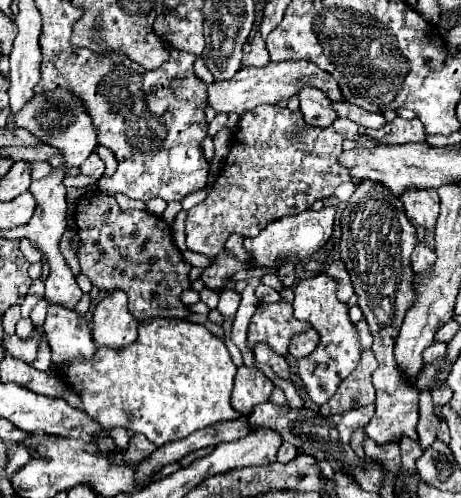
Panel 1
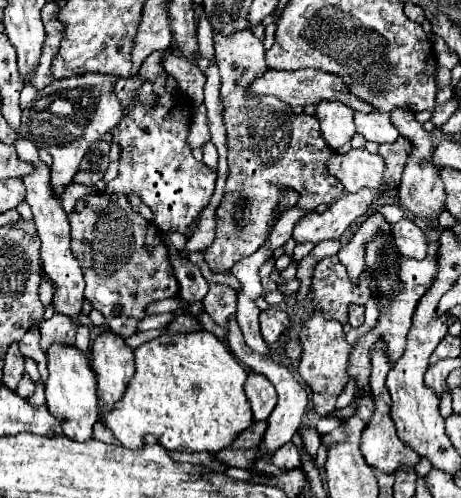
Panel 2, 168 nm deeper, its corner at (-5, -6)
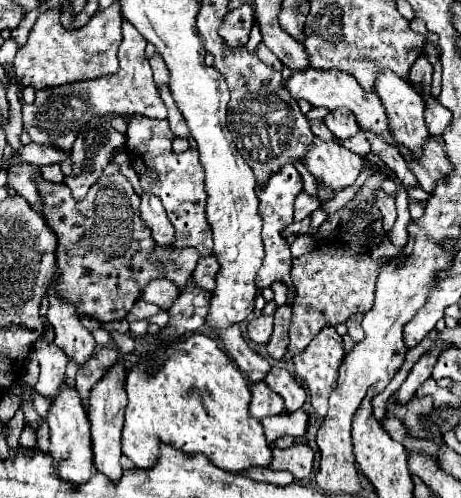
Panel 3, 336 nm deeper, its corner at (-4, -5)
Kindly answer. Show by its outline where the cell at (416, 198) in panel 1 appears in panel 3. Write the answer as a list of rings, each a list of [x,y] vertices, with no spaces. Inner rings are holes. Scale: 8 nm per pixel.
[[[383,71],[383,73],[377,75],[377,93],[379,93],[381,101],[383,101],[385,111],[387,111],[389,129],[393,133],[393,139],[401,147],[409,149],[413,159],[419,159],[421,149],[423,149],[425,141],[429,139],[429,131],[427,131],[427,125],[425,125],[425,119],[423,119],[423,113],[425,113],[423,97],[407,81],[403,81],[401,77],[397,77],[395,73],[389,73],[389,71]]]

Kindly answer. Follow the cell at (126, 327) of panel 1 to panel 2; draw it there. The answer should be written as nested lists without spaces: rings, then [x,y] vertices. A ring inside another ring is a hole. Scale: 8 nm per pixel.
[[[104,330],[92,346],[92,370],[96,374],[98,406],[104,414],[124,396],[134,374],[134,350],[124,344],[122,336]]]

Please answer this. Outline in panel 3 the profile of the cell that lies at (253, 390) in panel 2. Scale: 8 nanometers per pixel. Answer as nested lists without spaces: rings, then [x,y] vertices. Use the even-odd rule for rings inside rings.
[[[263,381],[253,383],[251,385],[249,413],[255,419],[263,419],[263,417],[269,417],[269,415],[279,415],[279,413],[283,413],[283,399],[277,393],[273,393]]]

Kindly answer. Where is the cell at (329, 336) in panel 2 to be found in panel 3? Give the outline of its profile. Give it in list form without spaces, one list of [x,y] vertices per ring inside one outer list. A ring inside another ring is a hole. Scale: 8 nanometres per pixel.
[[[327,325],[325,329],[321,329],[321,333],[317,337],[313,337],[313,341],[297,357],[293,357],[293,361],[295,361],[295,373],[305,383],[305,387],[309,391],[309,397],[311,397],[313,411],[319,417],[325,417],[325,413],[329,409],[329,393],[333,391],[333,385],[337,381],[337,371],[339,371],[339,365],[341,365],[343,357],[345,357],[343,339],[335,331],[335,327],[331,327],[331,325]]]

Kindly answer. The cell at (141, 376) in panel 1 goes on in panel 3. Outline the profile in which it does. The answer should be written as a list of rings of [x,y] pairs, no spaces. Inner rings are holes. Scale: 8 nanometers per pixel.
[[[193,333],[169,345],[165,353],[167,359],[159,369],[149,371],[145,359],[139,359],[129,369],[123,455],[137,467],[147,469],[159,455],[159,443],[167,443],[187,455],[203,453],[213,465],[231,473],[253,465],[267,467],[271,449],[267,447],[261,423],[249,415],[251,393],[247,381],[217,341]]]

